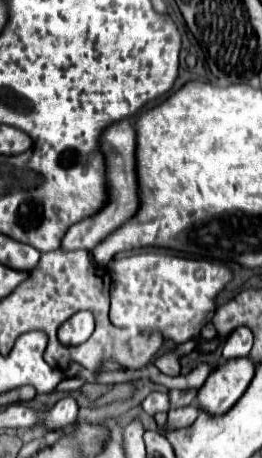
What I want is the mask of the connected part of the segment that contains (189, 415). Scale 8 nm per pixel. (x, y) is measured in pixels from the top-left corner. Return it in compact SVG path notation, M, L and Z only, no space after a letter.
M187 405L169 411L169 427L189 427L199 417L199 405Z

